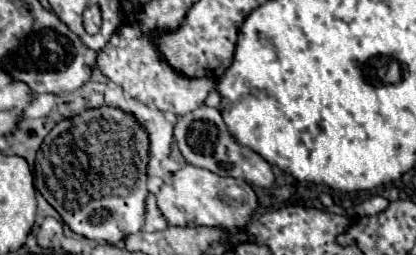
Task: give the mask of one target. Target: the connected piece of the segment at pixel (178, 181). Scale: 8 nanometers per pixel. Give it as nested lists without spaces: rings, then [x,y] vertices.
[[[185,165],[173,173],[173,183],[161,187],[157,195],[157,205],[171,225],[205,225],[219,227],[231,235],[241,233],[251,221],[251,215],[259,209],[255,191],[241,179],[219,177],[207,169]]]

